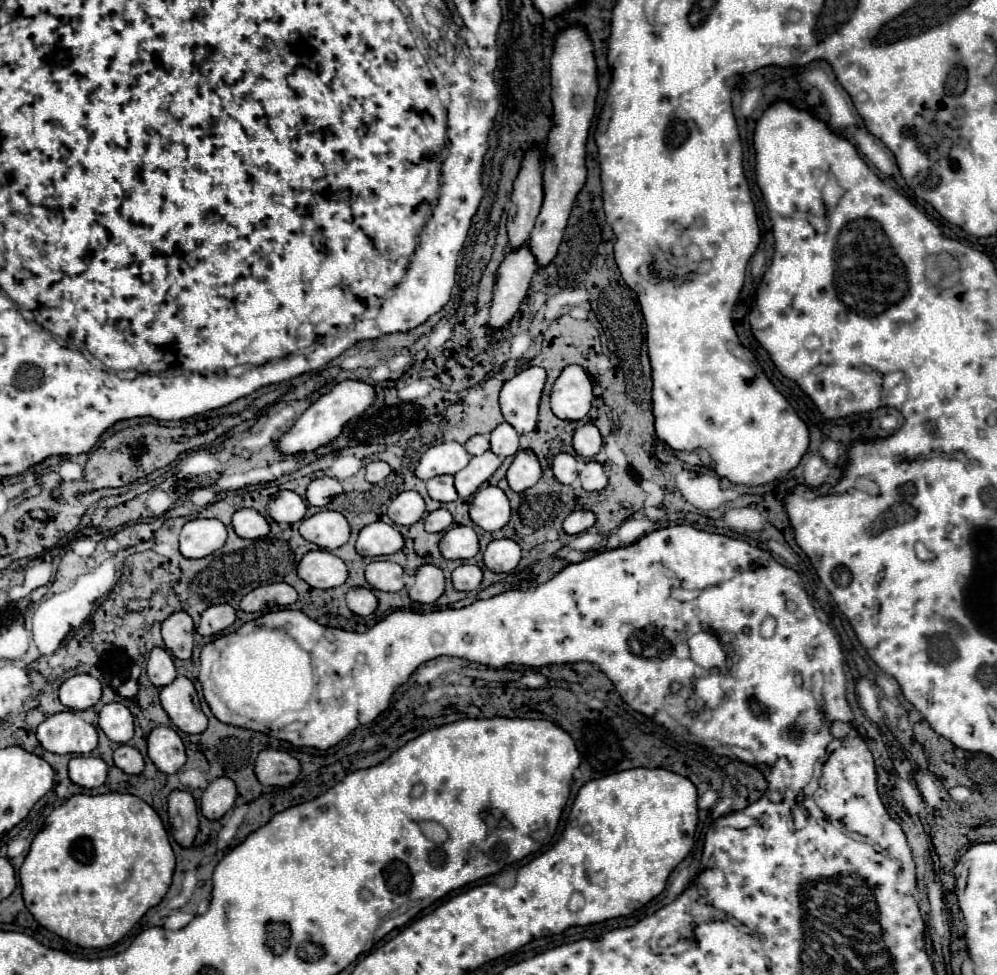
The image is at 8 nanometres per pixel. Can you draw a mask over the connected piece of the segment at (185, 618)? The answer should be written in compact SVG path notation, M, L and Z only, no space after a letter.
M172 613L162 623L162 637L166 647L178 659L190 659L194 649L194 623L188 613Z

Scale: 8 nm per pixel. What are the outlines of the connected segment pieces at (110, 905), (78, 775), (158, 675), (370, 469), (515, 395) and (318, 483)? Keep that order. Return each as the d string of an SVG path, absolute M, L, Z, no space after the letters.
M72 795L46 817L46 825L34 837L20 867L20 883L26 909L58 937L80 947L108 947L122 939L142 915L166 895L174 873L174 851L158 813L140 797Z
M72 757L68 763L68 775L72 783L94 789L106 781L108 765L98 757Z
M158 647L150 651L146 673L154 687L166 687L176 679L176 667L172 663L172 657Z
M370 461L366 465L366 481L378 483L390 475L390 465L384 461Z
M528 367L506 381L500 391L500 409L504 421L510 423L520 435L530 433L536 425L544 383L546 371L542 367Z
M322 477L322 479L314 479L310 485L308 485L308 491L306 491L306 499L310 505L316 505L316 507L324 507L328 505L336 495L342 493L342 485L332 479L332 477Z

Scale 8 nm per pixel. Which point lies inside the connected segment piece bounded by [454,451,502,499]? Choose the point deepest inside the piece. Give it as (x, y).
(481, 468)

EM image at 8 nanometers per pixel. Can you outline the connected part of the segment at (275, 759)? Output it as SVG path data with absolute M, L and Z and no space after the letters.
M266 749L258 753L254 771L262 785L282 787L282 785L290 785L296 781L296 777L300 775L300 763L284 751Z

